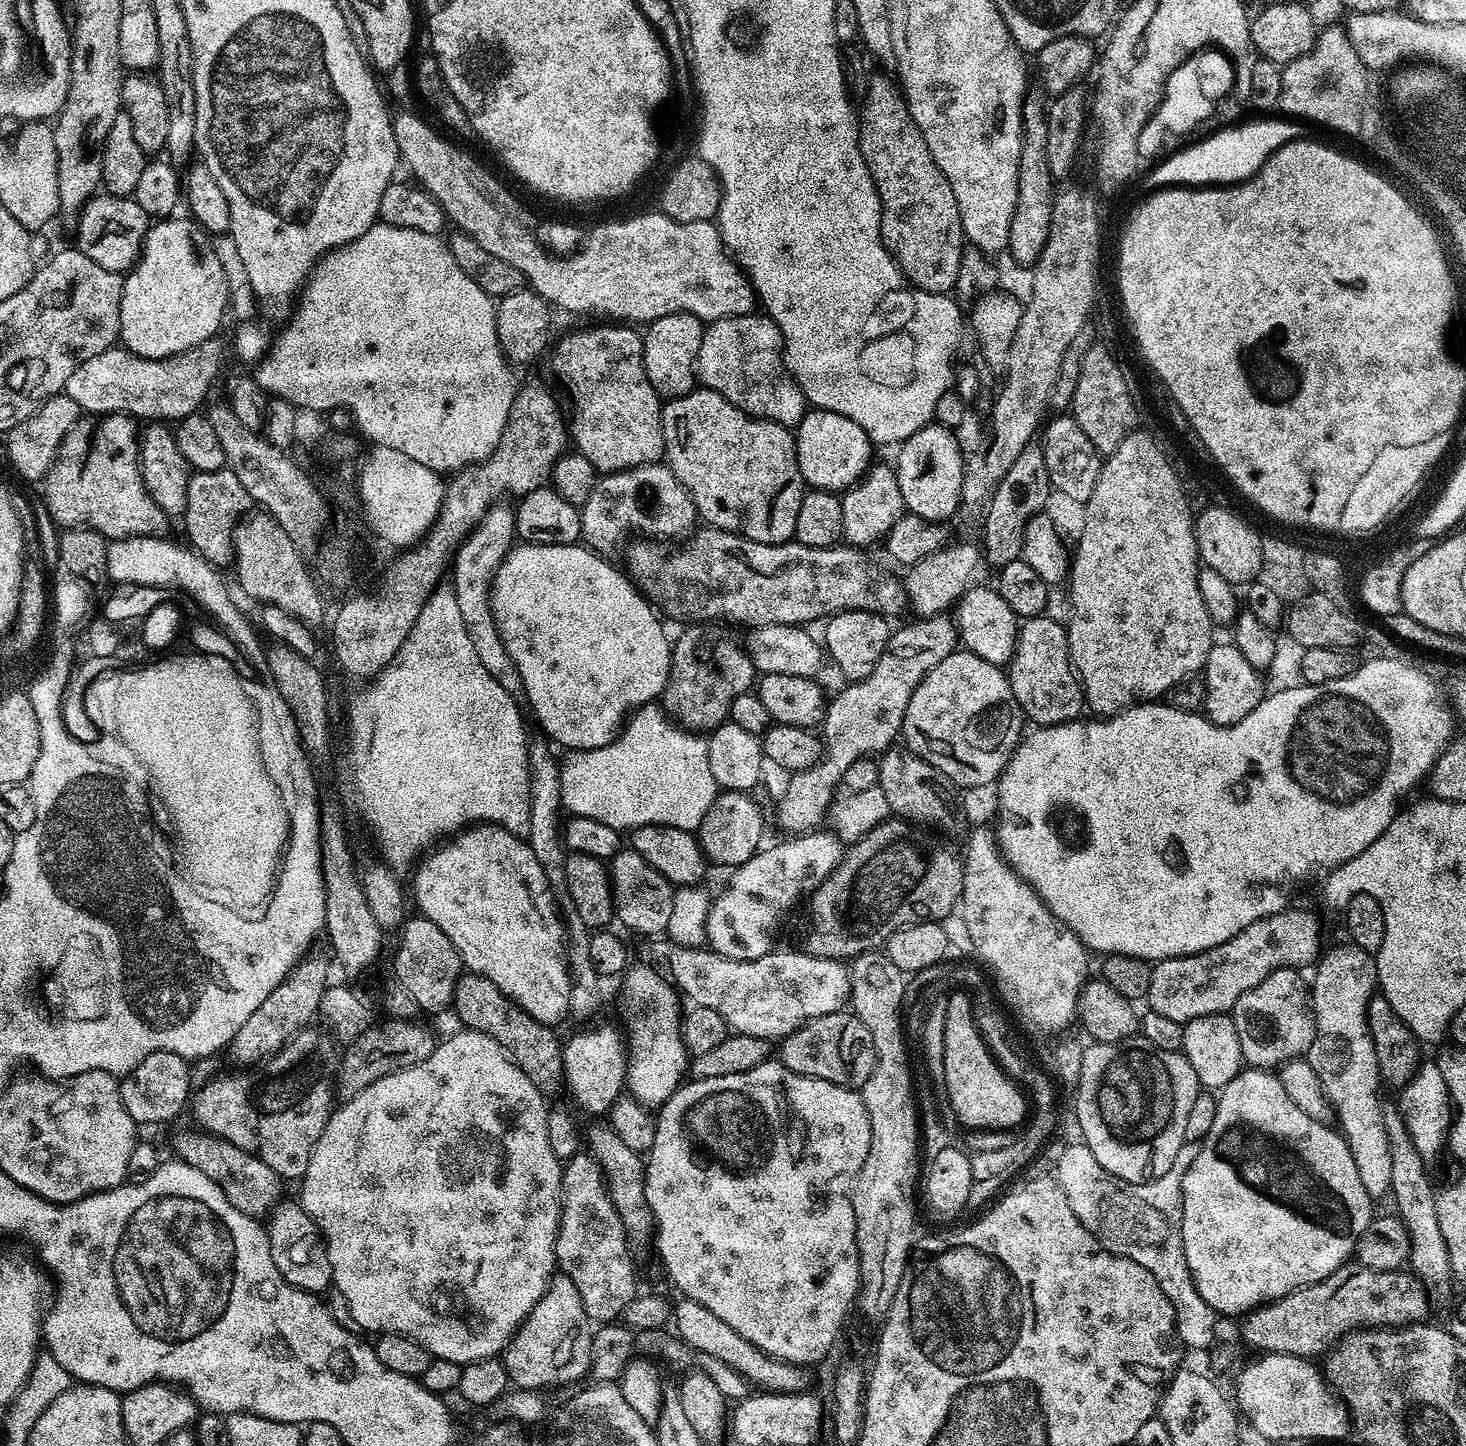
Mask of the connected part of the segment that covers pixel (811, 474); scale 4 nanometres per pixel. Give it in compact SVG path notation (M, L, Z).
M823 410L805 411L800 423L795 425L796 453L802 478L809 489L821 492L843 493L860 481L873 463L872 439L865 434L858 422L850 422L842 414Z

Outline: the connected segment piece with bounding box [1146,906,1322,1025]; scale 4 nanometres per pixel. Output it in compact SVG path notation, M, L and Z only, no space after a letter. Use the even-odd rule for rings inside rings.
M1289 906L1278 914L1262 918L1234 934L1234 938L1205 952L1155 961L1148 979L1147 1007L1185 1025L1194 1018L1231 1013L1234 1002L1238 1002L1246 990L1254 990L1254 986L1274 970L1304 970L1308 963L1309 967L1322 952L1320 920L1296 907Z

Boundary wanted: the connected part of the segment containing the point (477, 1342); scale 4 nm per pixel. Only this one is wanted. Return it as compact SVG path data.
M459 1031L449 1040L441 1039L422 1062L378 1078L356 1096L347 1097L344 1105L333 1111L312 1147L298 1200L324 1235L332 1267L332 1283L346 1297L358 1329L371 1334L397 1332L422 1345L429 1356L463 1366L482 1358L499 1357L548 1289L552 1277L557 1275L556 1235L560 1229L562 1162L554 1150L550 1150L550 1133L546 1131L550 1108L544 1105L545 1093L522 1074L502 1045L494 1042L488 1033Z

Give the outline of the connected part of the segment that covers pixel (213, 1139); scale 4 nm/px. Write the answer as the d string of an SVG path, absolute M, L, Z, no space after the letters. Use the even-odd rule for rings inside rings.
M195 1130L196 1132L180 1132L176 1136L176 1153L185 1164L194 1166L210 1178L230 1198L230 1206L238 1206L242 1214L253 1218L264 1218L271 1213L277 1204L281 1203L284 1184L280 1181L281 1173L275 1168L266 1166L262 1158L226 1142L222 1136L214 1136L211 1132Z

